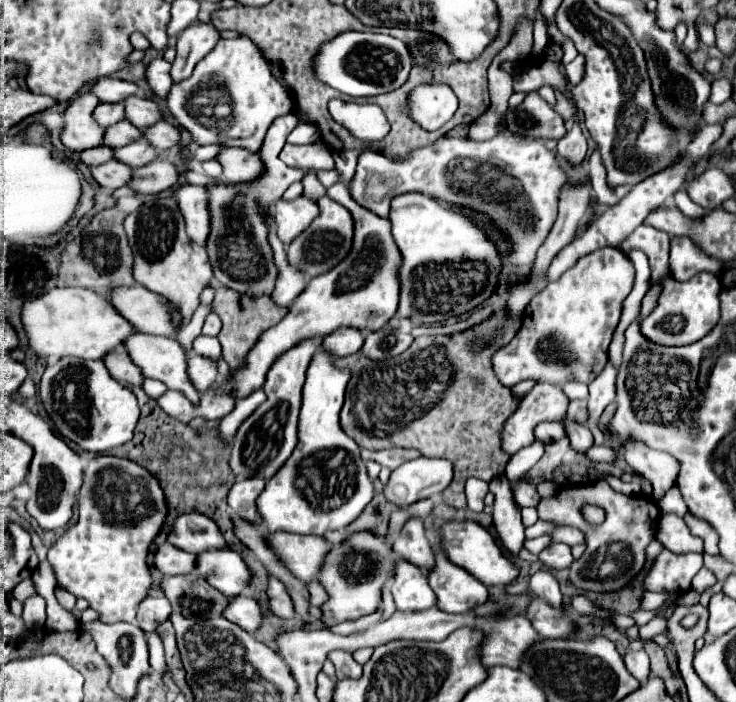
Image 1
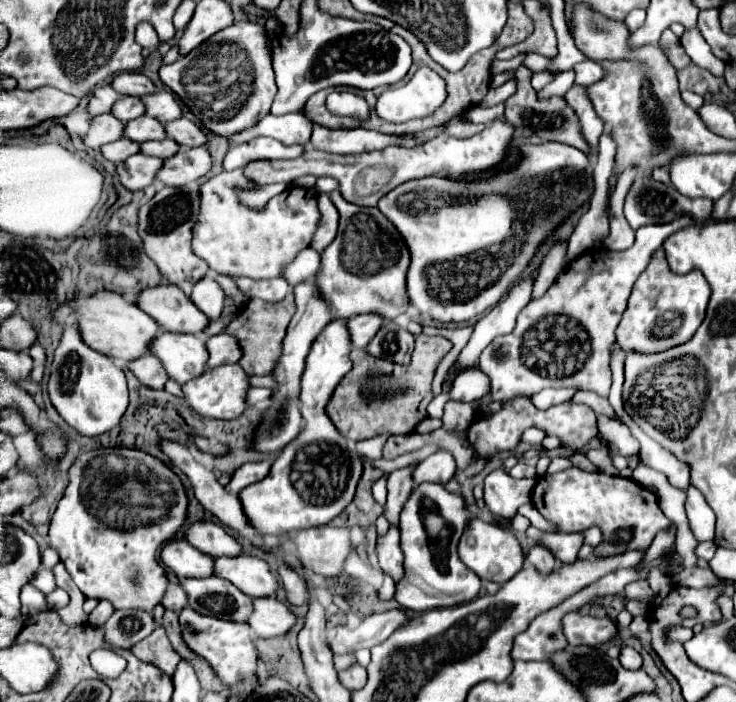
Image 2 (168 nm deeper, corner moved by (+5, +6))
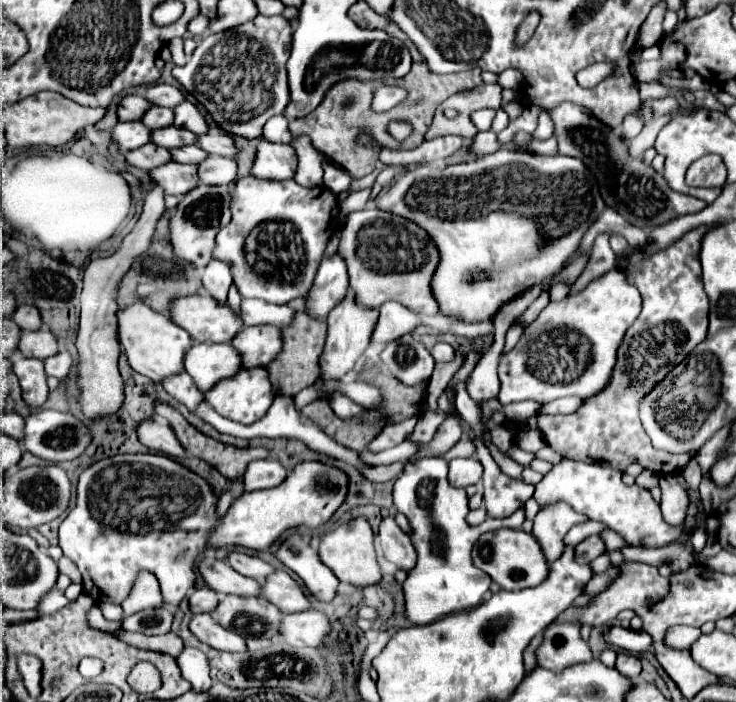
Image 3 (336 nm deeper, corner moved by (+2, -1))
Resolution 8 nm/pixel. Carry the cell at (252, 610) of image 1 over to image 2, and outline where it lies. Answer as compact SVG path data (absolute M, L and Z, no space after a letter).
M265 596L253 600L253 612L247 624L257 636L273 638L287 632L295 624L295 616L287 602L281 602L273 596Z

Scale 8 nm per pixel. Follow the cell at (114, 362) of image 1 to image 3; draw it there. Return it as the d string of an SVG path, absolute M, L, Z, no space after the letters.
M188 373L174 375L174 379L166 379L166 383L162 383L162 385L174 399L178 399L182 405L186 405L190 413L194 413L198 409L198 405L204 401L204 393L196 387L196 383L192 381L192 377Z

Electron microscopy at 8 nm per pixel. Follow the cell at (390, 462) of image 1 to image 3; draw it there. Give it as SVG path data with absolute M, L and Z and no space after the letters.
M390 463L390 465L380 465L380 467L360 467L358 471L362 477L366 477L372 483L384 483L390 479L396 479L402 473L404 465L402 463Z

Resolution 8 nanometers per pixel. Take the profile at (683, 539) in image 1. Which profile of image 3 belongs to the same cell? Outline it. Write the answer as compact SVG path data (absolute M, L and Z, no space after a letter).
M610 567L608 571L600 573L600 575L594 575L590 581L588 581L588 587L584 589L584 595L594 595L594 593L600 593L602 589L606 589L614 577L618 577L618 569L616 567Z

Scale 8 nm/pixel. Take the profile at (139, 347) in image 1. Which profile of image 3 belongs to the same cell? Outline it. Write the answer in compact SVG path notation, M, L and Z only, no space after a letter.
M196 343L186 353L186 373L190 373L190 377L196 381L198 389L204 391L204 393L210 391L218 381L228 379L228 377L234 377L240 369L242 369L242 355L230 343L222 343L222 345Z

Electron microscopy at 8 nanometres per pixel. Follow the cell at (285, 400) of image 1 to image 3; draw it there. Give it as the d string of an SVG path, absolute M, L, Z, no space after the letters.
M334 253L332 257L324 257L318 267L310 297L306 299L310 315L318 319L326 317L332 311L332 307L344 299L346 291L348 291L348 273L342 255Z

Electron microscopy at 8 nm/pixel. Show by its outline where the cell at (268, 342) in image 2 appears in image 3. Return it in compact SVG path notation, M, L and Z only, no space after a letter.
M300 311L296 313L294 323L290 327L284 327L282 331L284 331L286 343L284 343L282 355L278 355L278 359L274 359L274 363L268 365L270 381L278 395L296 395L304 387L314 385L320 377L320 355L324 351L328 325L326 325L326 319L314 319Z

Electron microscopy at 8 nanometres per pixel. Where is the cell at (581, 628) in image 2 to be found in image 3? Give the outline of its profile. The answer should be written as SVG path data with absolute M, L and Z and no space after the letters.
M612 627L604 639L628 653L644 653L644 651L654 651L652 647L652 637L646 631L632 631L624 627Z

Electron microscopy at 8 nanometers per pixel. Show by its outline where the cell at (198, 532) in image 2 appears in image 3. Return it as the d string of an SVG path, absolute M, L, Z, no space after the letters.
M232 553L228 557L228 563L242 575L246 577L252 577L256 581L264 581L268 575L274 573L274 567L258 557L252 557L252 555L244 555L244 553Z

